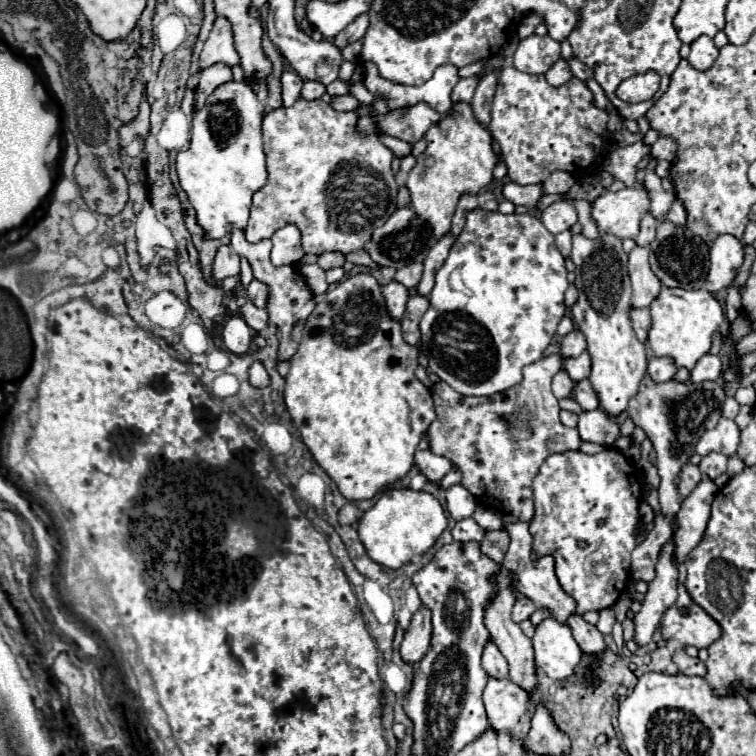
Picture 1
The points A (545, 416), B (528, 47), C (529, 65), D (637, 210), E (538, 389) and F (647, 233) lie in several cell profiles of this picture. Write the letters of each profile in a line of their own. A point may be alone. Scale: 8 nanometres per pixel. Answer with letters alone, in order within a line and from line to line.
A E
B C
D
F

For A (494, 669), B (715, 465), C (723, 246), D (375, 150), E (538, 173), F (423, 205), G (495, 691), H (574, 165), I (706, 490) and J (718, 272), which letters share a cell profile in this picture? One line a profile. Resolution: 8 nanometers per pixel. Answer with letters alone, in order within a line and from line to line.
A
B
C J
D
E H
F
G
I

